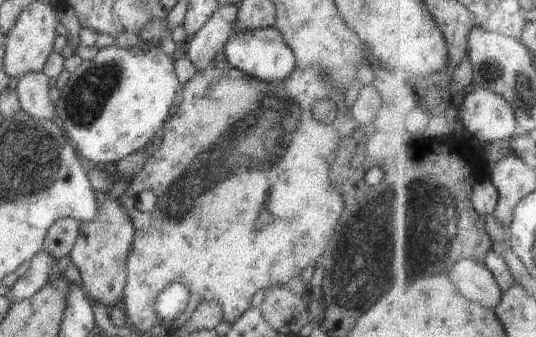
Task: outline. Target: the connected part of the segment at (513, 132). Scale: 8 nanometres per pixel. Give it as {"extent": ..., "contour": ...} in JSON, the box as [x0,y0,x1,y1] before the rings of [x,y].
{"extent":[459,88,520,143],"contour":[[[479,88],[465,100],[465,108],[459,110],[463,130],[473,134],[479,142],[492,143],[497,140],[514,139],[520,132],[520,126],[516,117],[516,109],[505,100],[503,95],[497,94],[487,88]]]}

